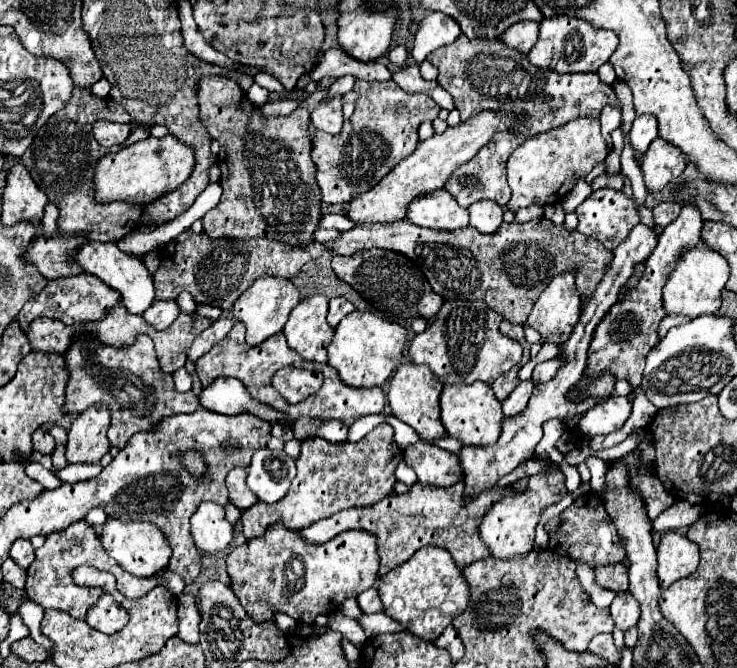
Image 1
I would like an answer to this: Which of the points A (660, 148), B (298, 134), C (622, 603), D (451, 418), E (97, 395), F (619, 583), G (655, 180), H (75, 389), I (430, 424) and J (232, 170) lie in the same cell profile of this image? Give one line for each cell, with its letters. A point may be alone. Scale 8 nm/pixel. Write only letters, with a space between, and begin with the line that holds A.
A G
B J
C
D
E H
F
I

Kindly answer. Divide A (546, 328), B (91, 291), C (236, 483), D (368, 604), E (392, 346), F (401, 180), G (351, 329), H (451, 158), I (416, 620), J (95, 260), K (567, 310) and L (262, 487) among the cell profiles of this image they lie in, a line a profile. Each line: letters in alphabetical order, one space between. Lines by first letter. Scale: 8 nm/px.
A K
B
C
D
E G
F H
I
J
L

